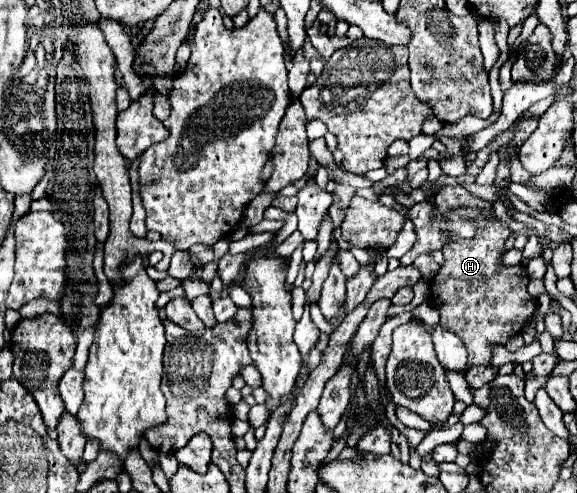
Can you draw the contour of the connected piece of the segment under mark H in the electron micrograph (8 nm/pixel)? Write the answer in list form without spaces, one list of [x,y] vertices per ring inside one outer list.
[[[442,187],[436,197],[436,213],[444,217],[446,213],[462,207],[474,207],[478,211],[488,211],[488,227],[476,229],[472,239],[464,239],[456,233],[444,231],[448,235],[444,253],[444,265],[430,281],[430,297],[440,311],[440,323],[450,331],[458,333],[468,349],[468,365],[488,365],[490,343],[506,343],[512,335],[520,333],[524,323],[536,311],[536,299],[528,293],[528,273],[524,265],[504,265],[504,243],[512,233],[502,221],[494,219],[492,203],[474,197],[464,187]]]

